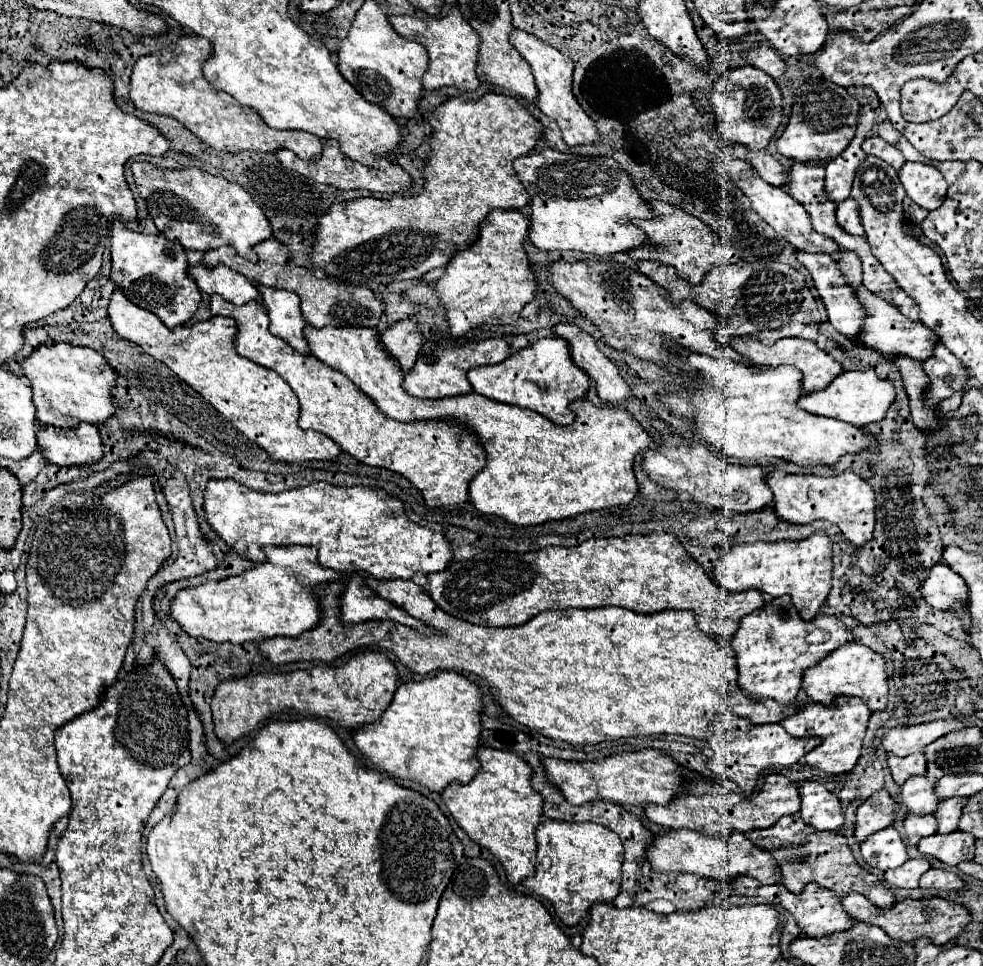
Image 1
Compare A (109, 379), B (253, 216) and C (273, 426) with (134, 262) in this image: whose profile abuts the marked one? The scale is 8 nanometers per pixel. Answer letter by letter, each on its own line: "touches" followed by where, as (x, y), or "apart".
A: apart
B: touches (171, 239)
C: touches (148, 310)

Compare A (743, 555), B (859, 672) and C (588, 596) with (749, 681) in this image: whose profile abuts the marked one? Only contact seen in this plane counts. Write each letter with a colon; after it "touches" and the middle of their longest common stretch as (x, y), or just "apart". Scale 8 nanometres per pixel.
A: touches (796, 608)
B: touches (820, 660)
C: touches (741, 619)

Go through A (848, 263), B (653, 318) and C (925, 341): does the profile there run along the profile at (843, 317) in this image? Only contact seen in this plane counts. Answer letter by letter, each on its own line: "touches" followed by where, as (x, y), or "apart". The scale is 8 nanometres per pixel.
A: touches (844, 276)
B: apart
C: touches (863, 313)

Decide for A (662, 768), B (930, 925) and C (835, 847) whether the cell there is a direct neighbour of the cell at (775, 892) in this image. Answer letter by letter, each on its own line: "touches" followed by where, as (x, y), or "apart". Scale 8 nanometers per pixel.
A: apart
B: touches (845, 910)
C: touches (806, 884)

